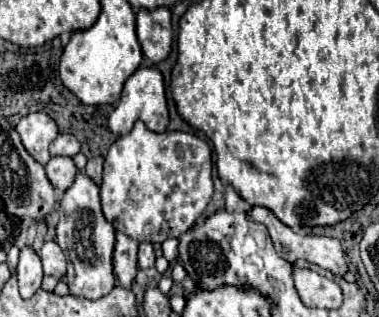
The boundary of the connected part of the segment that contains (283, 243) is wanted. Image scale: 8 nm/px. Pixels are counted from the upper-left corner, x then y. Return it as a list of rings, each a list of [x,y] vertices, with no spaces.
[[[253,207],[253,209],[249,211],[249,217],[251,217],[253,221],[257,221],[257,223],[263,223],[263,225],[269,229],[269,235],[271,235],[271,239],[273,239],[275,249],[277,249],[279,257],[283,257],[285,261],[295,263],[297,259],[305,259],[305,261],[309,261],[309,263],[319,265],[321,269],[331,271],[331,273],[337,275],[337,277],[343,277],[343,275],[349,271],[349,269],[347,269],[347,255],[345,255],[345,251],[343,251],[343,245],[341,245],[337,239],[319,237],[319,235],[307,235],[307,237],[297,235],[291,227],[283,225],[283,223],[281,223],[269,209],[265,209],[265,207]]]

